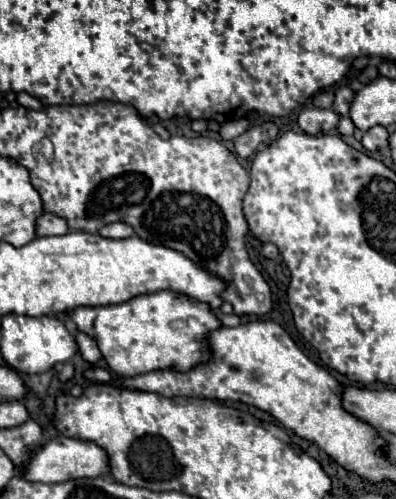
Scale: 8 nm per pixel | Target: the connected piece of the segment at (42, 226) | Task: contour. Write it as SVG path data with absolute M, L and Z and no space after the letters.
M43 214L41 218L37 218L35 232L37 236L57 236L57 234L67 234L69 228L63 218L57 218L53 214Z

